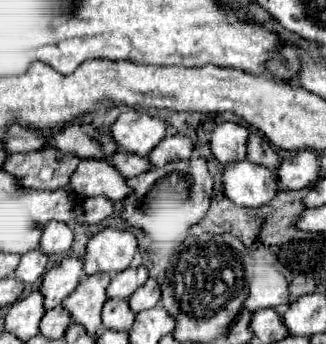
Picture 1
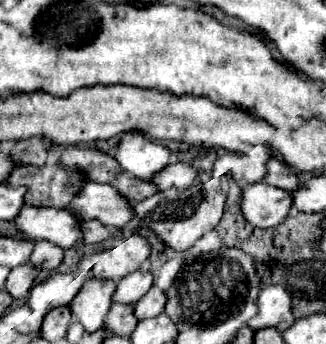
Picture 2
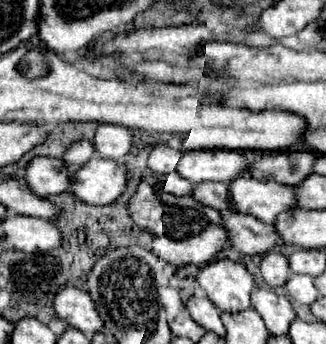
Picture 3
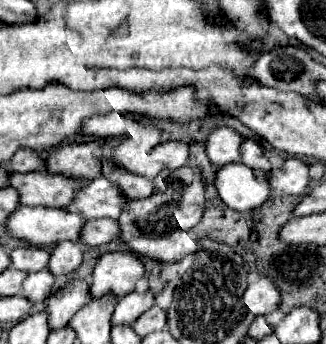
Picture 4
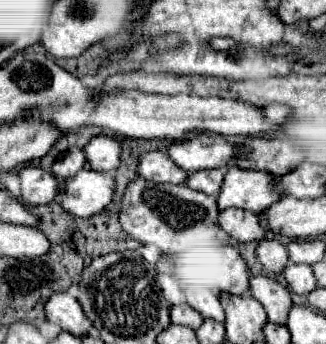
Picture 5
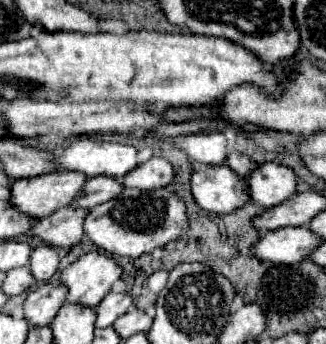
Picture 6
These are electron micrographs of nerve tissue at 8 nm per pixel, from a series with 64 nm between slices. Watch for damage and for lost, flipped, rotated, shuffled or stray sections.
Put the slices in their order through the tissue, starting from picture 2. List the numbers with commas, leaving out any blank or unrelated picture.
2, 1, 4, 5, 3, 6

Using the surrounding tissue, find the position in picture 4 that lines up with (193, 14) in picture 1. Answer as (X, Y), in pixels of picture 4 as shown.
(199, 18)

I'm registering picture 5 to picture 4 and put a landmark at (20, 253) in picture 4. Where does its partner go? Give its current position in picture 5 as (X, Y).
(312, 244)

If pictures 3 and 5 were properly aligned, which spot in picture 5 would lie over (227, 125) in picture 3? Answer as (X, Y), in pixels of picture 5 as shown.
(230, 116)

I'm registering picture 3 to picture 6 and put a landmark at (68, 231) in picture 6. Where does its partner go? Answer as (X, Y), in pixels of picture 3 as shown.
(254, 240)

